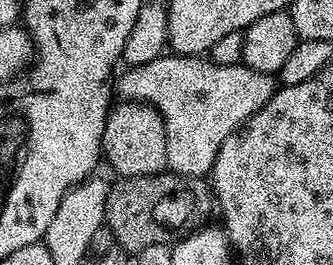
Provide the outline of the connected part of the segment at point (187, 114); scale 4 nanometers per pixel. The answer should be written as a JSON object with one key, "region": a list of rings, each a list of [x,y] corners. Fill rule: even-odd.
{"region":[[[174,52],[124,71],[118,75],[119,82],[117,78],[118,97],[129,102],[145,102],[158,111],[167,125],[167,165],[187,178],[210,175],[221,144],[248,122],[277,89],[272,75],[253,72],[248,66],[226,66],[212,62],[207,56]]]}

